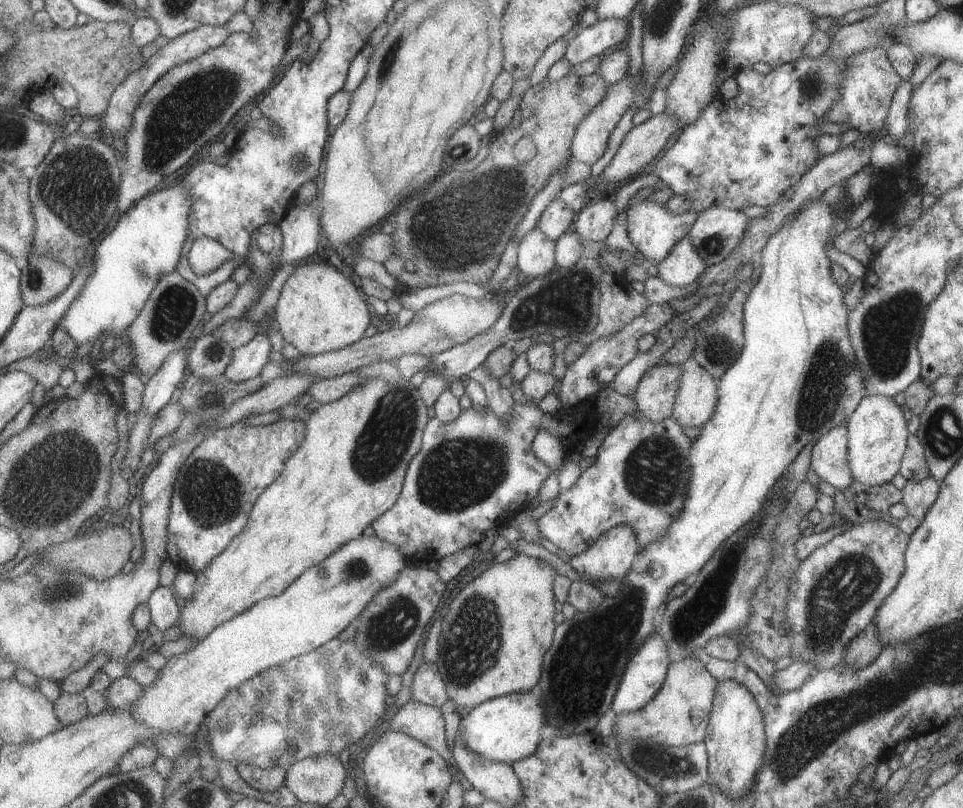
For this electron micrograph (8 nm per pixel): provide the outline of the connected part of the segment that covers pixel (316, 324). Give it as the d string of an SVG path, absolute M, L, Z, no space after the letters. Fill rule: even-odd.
M316 259L298 265L296 271L284 284L281 296L274 310L275 326L281 330L287 343L297 347L301 356L321 355L337 351L362 340L372 324L374 309L368 303L367 295L356 286L344 272L328 262Z

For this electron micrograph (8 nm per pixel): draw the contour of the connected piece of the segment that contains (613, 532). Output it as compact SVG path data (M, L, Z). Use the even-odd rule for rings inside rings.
M618 525L602 535L588 553L574 556L570 564L593 584L608 578L622 579L629 574L639 550L640 541L633 528Z

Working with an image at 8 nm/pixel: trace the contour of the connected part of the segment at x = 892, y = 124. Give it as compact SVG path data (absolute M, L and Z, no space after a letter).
M902 79L894 93L887 119L885 120L887 134L894 138L902 138L909 128L909 104L913 93L913 86L908 79Z

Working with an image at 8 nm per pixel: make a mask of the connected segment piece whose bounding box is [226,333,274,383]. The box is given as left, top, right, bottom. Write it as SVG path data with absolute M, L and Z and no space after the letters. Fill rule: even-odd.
M268 333L256 337L250 344L235 349L233 363L227 368L230 380L241 383L263 374L265 366L272 361L272 340Z

